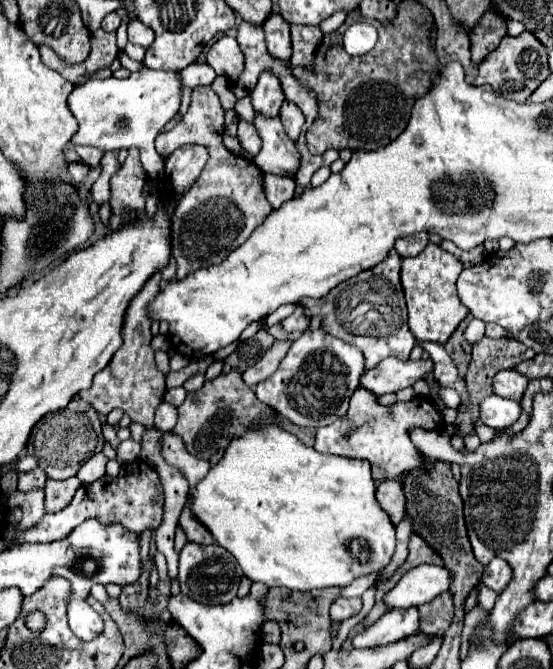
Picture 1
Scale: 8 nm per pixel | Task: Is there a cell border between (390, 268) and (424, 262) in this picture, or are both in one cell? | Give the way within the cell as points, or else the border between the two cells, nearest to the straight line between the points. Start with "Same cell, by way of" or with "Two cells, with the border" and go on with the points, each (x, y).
Two cells, with the border (403, 259), (400, 270), (400, 282), (407, 306), (407, 323), (410, 332), (417, 338), (417, 341)

